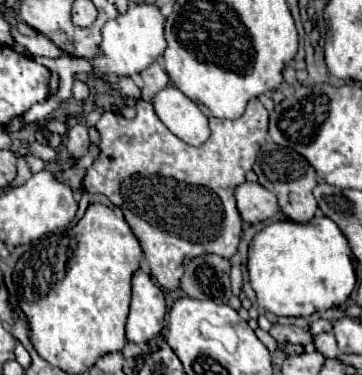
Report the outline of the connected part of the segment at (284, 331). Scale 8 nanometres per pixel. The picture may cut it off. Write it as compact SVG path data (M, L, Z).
M273 324L269 334L273 338L277 338L277 342L289 342L289 344L309 344L311 342L311 334L303 328L297 328L297 326Z

